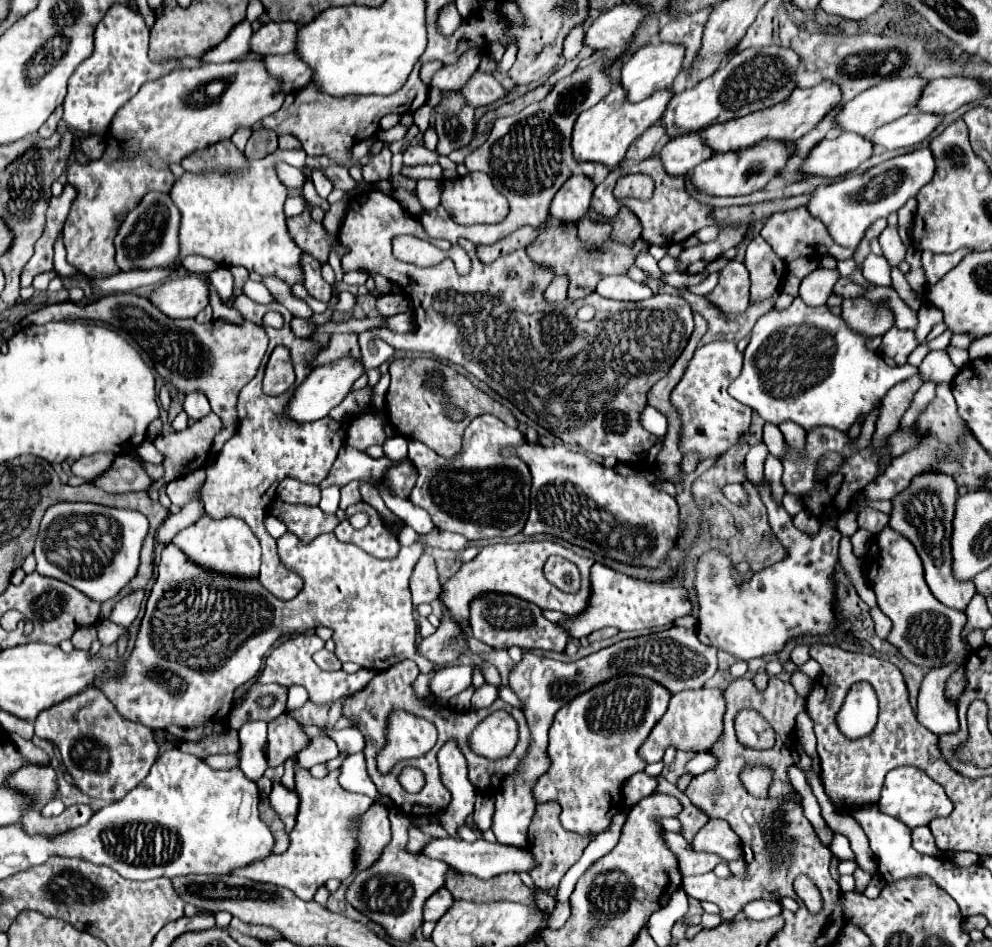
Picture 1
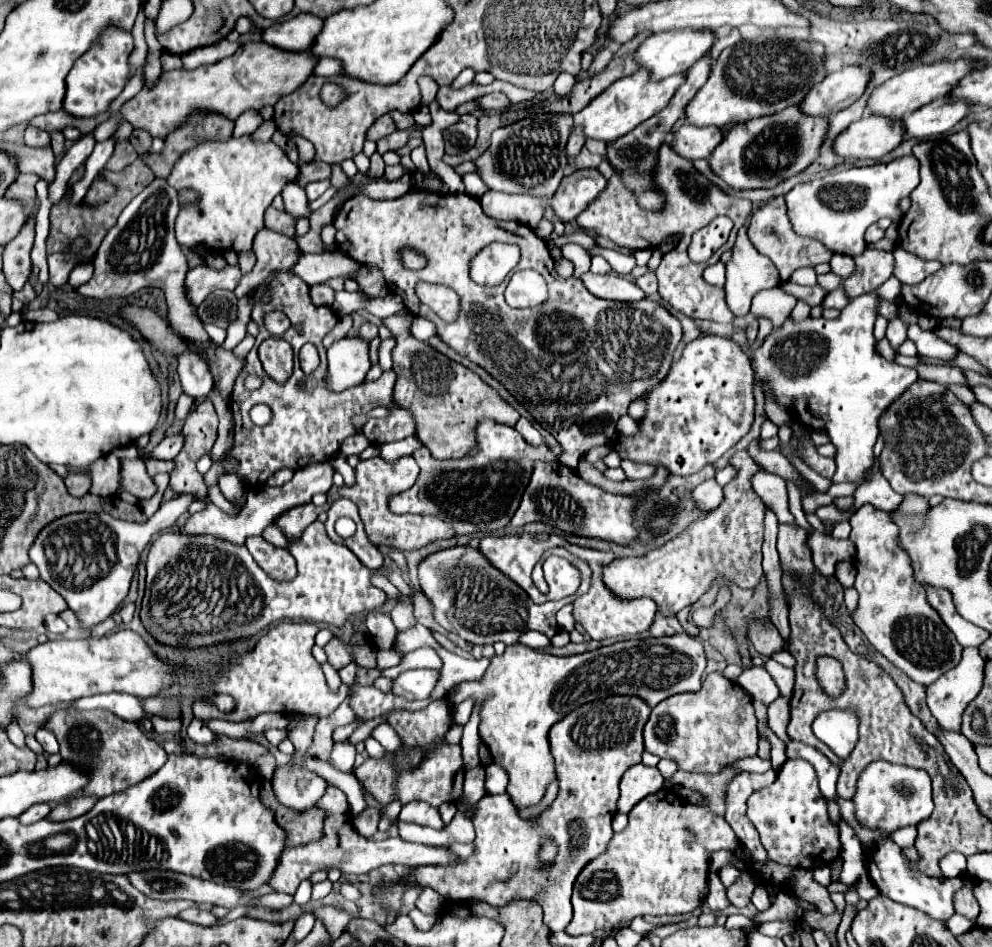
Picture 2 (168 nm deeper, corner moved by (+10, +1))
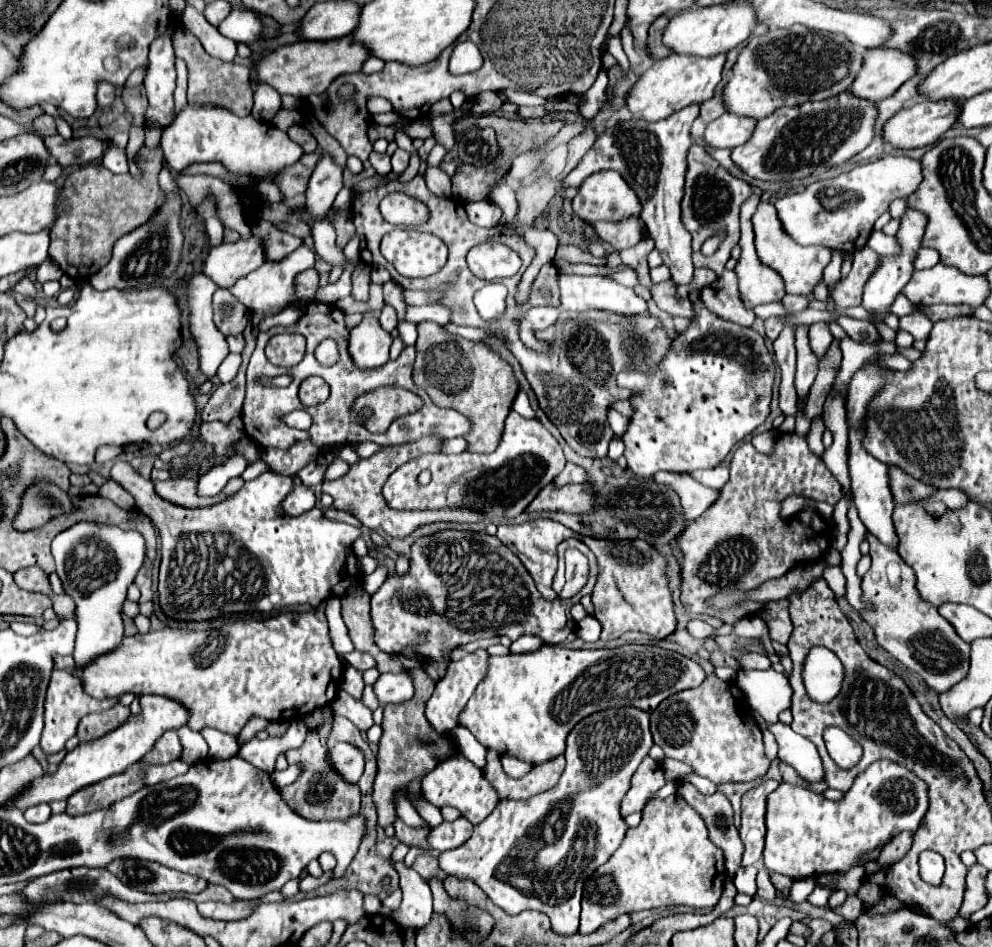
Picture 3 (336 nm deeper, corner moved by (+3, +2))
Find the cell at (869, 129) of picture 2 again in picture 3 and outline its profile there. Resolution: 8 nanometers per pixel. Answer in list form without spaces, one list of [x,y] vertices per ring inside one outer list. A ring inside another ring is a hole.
[[[923,99],[911,105],[909,109],[901,109],[893,119],[887,121],[883,129],[883,137],[887,143],[899,147],[899,149],[913,149],[913,147],[927,147],[937,143],[945,131],[949,131],[957,123],[961,101],[933,101]]]

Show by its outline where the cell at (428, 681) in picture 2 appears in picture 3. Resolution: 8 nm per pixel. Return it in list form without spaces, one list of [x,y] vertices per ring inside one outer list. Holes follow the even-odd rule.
[[[381,673],[373,683],[373,691],[381,705],[403,703],[413,697],[413,681],[405,673]]]

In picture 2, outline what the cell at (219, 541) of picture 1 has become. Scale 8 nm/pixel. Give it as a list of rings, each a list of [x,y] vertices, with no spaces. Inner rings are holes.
[[[322,462],[322,464],[312,464],[312,466],[306,466],[306,468],[300,468],[294,478],[284,484],[282,488],[270,488],[270,486],[258,486],[256,490],[260,490],[260,494],[248,494],[248,502],[246,506],[242,508],[240,516],[236,518],[230,518],[226,512],[222,512],[212,500],[206,502],[206,508],[202,512],[196,512],[192,514],[186,524],[180,528],[182,534],[206,534],[206,536],[214,536],[214,538],[222,538],[226,542],[232,542],[232,544],[244,544],[244,540],[250,536],[250,534],[262,534],[266,526],[270,526],[284,510],[290,510],[298,504],[308,504],[310,498],[318,492],[328,492],[330,486],[332,486],[332,478],[334,478],[334,466],[330,462]]]

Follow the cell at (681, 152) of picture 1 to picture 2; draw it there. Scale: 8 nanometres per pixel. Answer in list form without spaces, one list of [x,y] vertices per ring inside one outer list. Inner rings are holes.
[[[682,126],[674,132],[672,140],[672,150],[686,158],[686,160],[698,160],[698,158],[708,158],[712,150],[720,144],[722,132],[714,126],[708,128],[696,128],[696,126]]]

